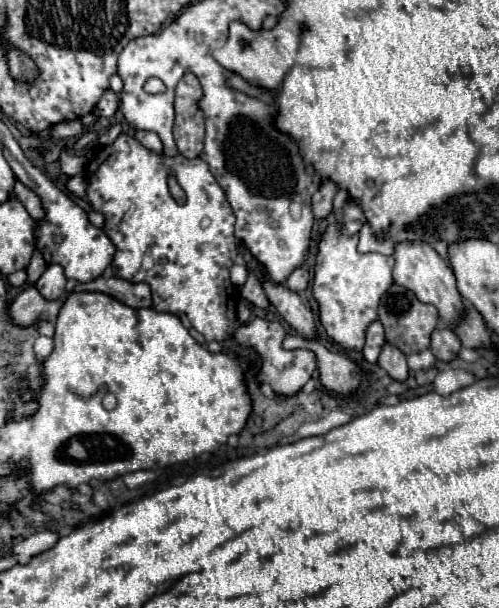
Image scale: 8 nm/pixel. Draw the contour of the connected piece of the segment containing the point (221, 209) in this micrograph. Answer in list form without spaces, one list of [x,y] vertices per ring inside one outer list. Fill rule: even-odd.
[[[121,133],[111,145],[101,147],[101,149],[95,153],[95,157],[93,157],[91,161],[99,161],[99,167],[93,169],[91,175],[89,175],[87,197],[89,197],[91,205],[93,205],[93,209],[105,217],[103,231],[107,233],[107,237],[111,239],[111,243],[115,245],[115,255],[113,255],[113,261],[111,261],[113,273],[115,273],[117,277],[121,277],[121,279],[131,281],[131,283],[139,283],[139,281],[141,281],[141,283],[147,283],[147,285],[151,287],[151,293],[153,293],[153,309],[155,309],[155,311],[165,311],[165,313],[181,313],[181,311],[185,311],[185,315],[187,315],[189,321],[191,321],[191,327],[195,327],[195,329],[205,337],[205,341],[223,341],[223,339],[227,339],[229,335],[233,335],[235,329],[233,329],[233,325],[231,325],[231,321],[229,321],[229,317],[227,317],[227,311],[235,311],[235,309],[237,309],[237,301],[239,301],[239,291],[237,291],[237,289],[231,285],[231,281],[229,281],[229,269],[233,267],[233,263],[235,263],[235,259],[237,259],[237,255],[239,255],[239,253],[237,253],[237,239],[235,239],[235,235],[233,235],[235,215],[233,215],[233,209],[231,209],[231,205],[229,205],[229,201],[227,201],[227,197],[225,197],[225,191],[219,187],[217,179],[211,175],[207,163],[201,161],[199,157],[197,157],[197,159],[185,159],[183,155],[167,157],[167,155],[153,153],[151,149],[143,147],[135,137],[125,135],[125,133]],[[169,175],[173,175],[173,177],[177,179],[179,187],[185,191],[185,195],[187,195],[185,205],[177,205],[175,199],[171,197],[169,185],[167,185]],[[161,257],[167,257],[167,263],[165,263],[165,265],[159,263]]]

